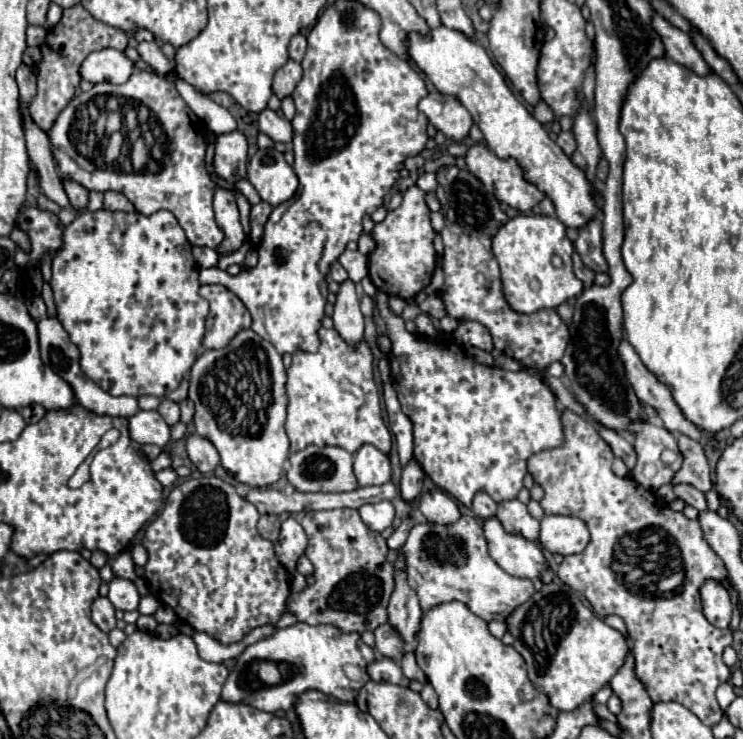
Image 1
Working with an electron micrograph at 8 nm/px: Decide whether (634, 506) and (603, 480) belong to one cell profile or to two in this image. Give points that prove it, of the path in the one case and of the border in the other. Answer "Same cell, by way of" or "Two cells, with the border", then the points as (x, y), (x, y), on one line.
Same cell, by way of (634, 498)

